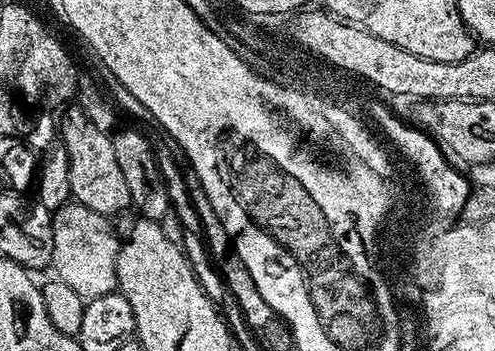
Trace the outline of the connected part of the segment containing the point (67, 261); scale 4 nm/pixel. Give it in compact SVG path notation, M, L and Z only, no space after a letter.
M67 202L53 213L51 267L56 270L55 275L85 301L117 289L116 264L121 241L109 222L105 215L77 202Z

